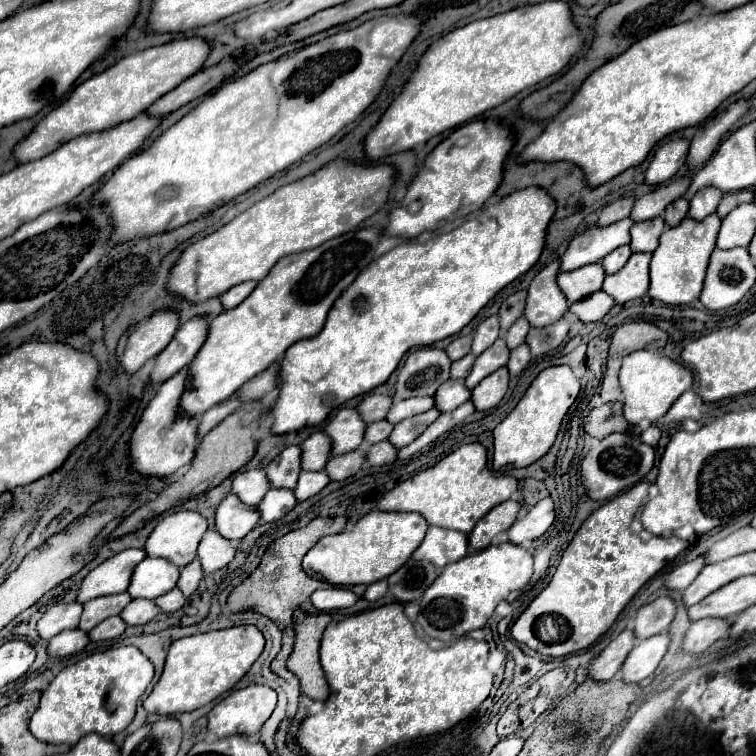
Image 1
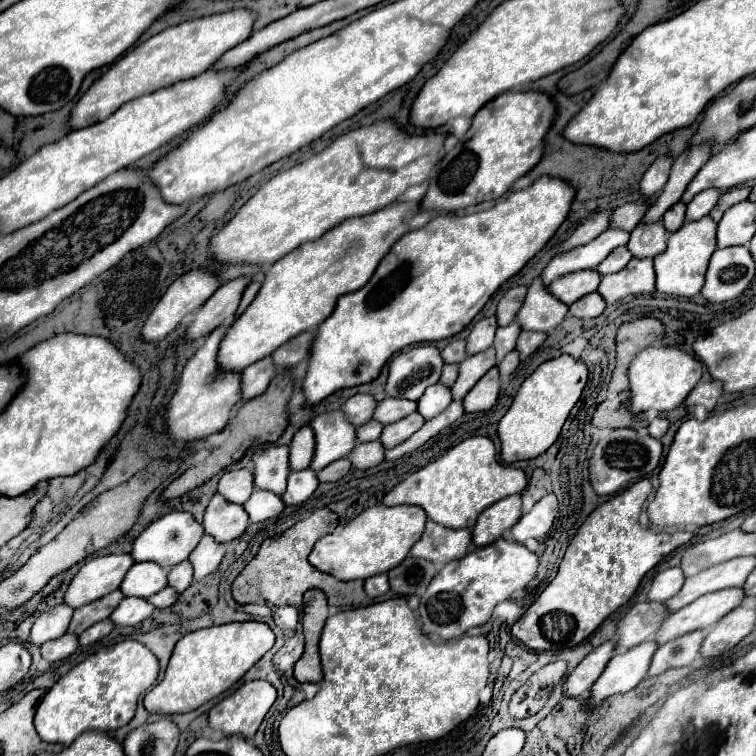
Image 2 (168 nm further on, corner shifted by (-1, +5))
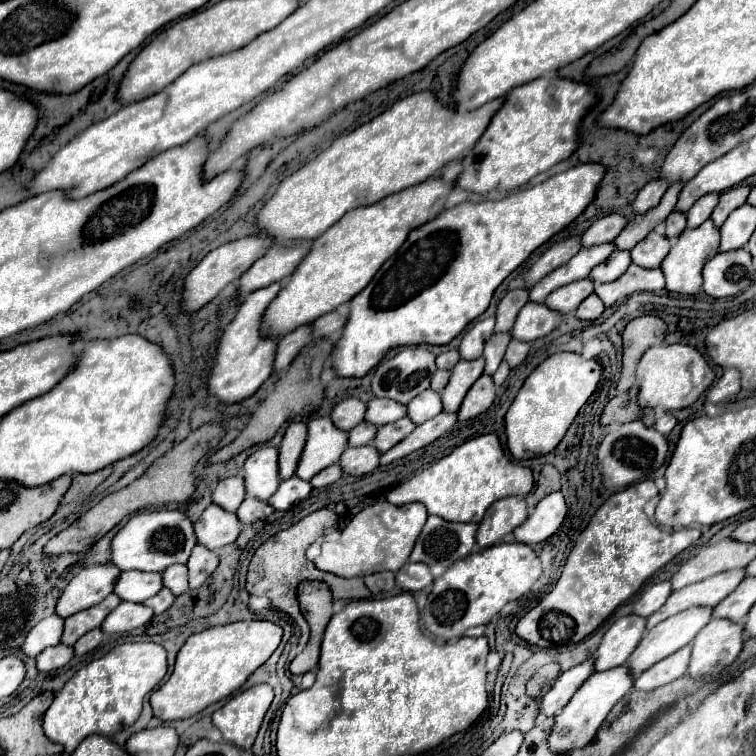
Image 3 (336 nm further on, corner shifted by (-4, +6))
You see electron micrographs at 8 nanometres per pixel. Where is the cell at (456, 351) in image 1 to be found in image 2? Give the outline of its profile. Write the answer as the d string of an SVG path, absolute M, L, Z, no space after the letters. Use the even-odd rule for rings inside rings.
M462 339L448 343L448 345L442 349L442 353L440 353L442 359L444 359L444 363L460 363L462 359L466 359L464 345L466 345L466 341L462 341Z

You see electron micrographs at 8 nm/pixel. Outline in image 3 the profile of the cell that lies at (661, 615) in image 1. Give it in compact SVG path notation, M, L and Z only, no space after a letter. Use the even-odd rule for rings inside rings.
M627 614L613 622L613 626L605 632L599 650L595 654L595 668L607 670L611 666L621 666L639 646L645 636L647 618L637 614Z

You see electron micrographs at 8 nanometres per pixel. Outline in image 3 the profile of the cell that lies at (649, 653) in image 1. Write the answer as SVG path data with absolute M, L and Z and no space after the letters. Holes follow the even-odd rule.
M627 664L591 674L591 678L575 692L571 702L555 716L555 726L549 736L551 750L553 752L567 752L567 750L583 748L585 744L589 744L591 738L595 736L597 728L601 726L601 722L607 718L609 710L633 688L633 684L635 684L635 676L631 674Z

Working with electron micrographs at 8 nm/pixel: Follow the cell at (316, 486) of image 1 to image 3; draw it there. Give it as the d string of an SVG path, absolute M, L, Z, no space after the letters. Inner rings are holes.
M293 476L289 480L283 480L279 490L269 500L271 500L271 506L275 510L289 510L293 504L307 498L307 494L311 490L313 490L313 486L307 480L301 480L297 476Z

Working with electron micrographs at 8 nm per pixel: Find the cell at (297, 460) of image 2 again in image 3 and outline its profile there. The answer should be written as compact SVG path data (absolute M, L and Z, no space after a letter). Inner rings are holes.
M291 422L285 432L285 438L279 446L279 476L281 476L281 480L295 476L305 442L307 442L307 424Z

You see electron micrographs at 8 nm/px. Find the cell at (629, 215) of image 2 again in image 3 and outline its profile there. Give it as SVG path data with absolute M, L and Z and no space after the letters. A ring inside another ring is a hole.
M607 214L599 218L585 232L583 246L587 248L587 246L603 244L603 242L613 242L615 236L619 236L619 232L625 228L625 224L627 224L627 218L623 214Z

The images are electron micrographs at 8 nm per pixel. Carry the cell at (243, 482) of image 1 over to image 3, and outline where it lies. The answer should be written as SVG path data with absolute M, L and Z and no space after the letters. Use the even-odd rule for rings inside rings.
M231 476L231 478L221 480L213 492L213 502L229 512L235 512L243 500L245 500L243 476Z

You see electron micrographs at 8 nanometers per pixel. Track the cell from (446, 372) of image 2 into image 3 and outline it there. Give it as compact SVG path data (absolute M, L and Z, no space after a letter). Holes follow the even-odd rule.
M437 370L437 372L435 372L435 378L431 380L431 388L433 388L435 392L441 392L441 390L447 386L449 378L451 378L451 370Z

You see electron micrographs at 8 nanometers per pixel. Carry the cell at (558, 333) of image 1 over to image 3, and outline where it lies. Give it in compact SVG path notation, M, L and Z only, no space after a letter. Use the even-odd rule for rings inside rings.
M511 340L511 342L509 342L509 348L507 348L507 352L505 352L505 360L509 362L509 366L511 366L511 368L519 366L519 364L527 358L529 348L531 348L531 344L529 344L529 342Z

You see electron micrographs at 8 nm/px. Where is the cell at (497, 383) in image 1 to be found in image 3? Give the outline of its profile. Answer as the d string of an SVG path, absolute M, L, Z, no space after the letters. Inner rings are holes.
M483 374L475 386L471 386L471 390L467 392L461 408L459 408L459 420L469 420L479 416L481 412L485 412L495 400L495 384L493 378L489 374Z

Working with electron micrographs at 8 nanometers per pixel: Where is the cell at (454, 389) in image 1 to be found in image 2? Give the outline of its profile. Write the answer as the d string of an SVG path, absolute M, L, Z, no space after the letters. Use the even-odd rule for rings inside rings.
M436 383L436 385L428 387L428 391L424 391L424 395L416 403L418 403L416 411L424 419L432 419L452 403L452 393L450 393L450 389L446 385Z

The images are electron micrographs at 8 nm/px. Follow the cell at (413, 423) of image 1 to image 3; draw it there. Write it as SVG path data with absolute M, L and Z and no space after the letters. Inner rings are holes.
M405 416L393 424L385 424L377 430L377 436L375 436L375 448L381 450L381 452L387 452L391 450L395 444L399 444L403 438L407 438L413 430L415 430L415 422Z

